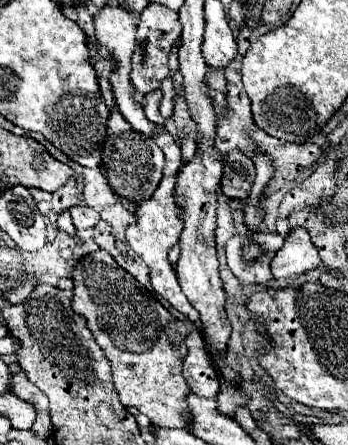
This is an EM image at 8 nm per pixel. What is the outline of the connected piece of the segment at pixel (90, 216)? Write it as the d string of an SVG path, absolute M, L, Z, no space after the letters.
M77 205L73 209L69 209L71 217L73 217L73 225L75 229L87 229L87 227L95 227L97 221L99 221L99 213L95 209L89 209L89 207L83 207L83 205Z

